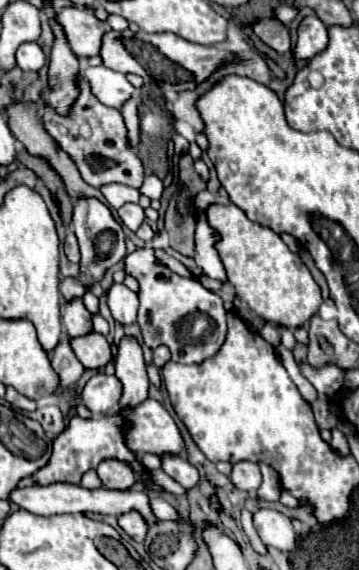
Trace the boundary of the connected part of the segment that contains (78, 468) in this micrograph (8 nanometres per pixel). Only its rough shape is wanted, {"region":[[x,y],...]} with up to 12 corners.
{"region":[[116,414],[74,416],[56,436],[38,484],[80,484],[106,458],[140,462],[126,450]]}

